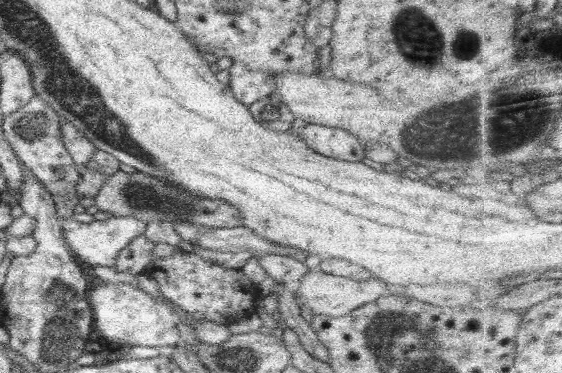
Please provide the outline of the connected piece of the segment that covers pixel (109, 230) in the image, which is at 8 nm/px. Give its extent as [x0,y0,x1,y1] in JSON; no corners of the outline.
[62,216,148,268]

